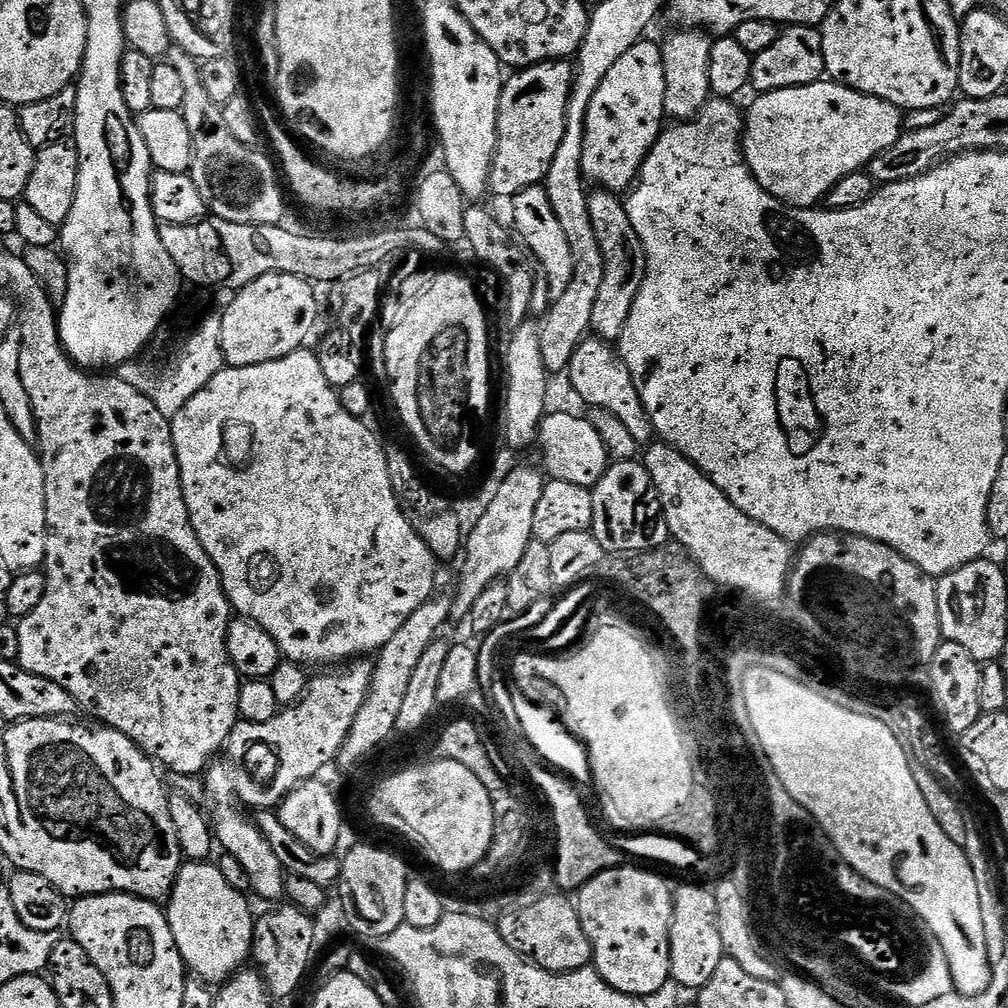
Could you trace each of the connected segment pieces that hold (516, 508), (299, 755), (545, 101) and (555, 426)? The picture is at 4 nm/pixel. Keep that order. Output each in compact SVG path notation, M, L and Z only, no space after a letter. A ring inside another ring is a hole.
M517 466L507 475L506 482L499 487L499 493L494 502L487 507L486 514L479 519L478 526L468 536L462 548L464 568L459 569L459 581L454 588L452 600L452 616L471 617L474 601L478 594L486 590L486 586L503 581L518 566L526 546L530 546L534 530L534 510L542 498L542 490L546 476L539 467L523 468Z
M356 658L339 670L321 671L324 672L321 676L313 675L309 679L304 695L295 704L277 712L270 722L237 723L228 738L226 753L232 766L236 793L249 809L275 809L298 785L319 777L320 771L339 757L340 748L350 734L350 726L354 726L354 718L358 718L358 710L364 705L372 681L372 667L367 659ZM260 755L276 755L276 773L272 780L264 780L262 769L248 768L248 764L254 763Z
M567 59L547 60L541 64L531 64L529 68L521 68L511 73L512 77L503 81L500 89L500 105L498 106L498 122L496 123L496 150L492 154L492 169L488 179L488 192L496 196L515 198L519 192L527 188L543 185L548 179L548 171L552 165L554 154L558 154L558 146L562 142L562 134L566 130L566 109L572 93L573 69Z
M549 411L540 422L538 448L544 451L547 475L554 480L574 482L574 486L592 488L608 469L610 457L598 430L594 430L591 419L571 416L568 412Z

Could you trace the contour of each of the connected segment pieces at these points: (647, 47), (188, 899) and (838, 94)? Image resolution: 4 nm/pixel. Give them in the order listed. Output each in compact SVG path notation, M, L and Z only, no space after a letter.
M645 38L639 44L630 46L630 50L626 50L626 54L614 62L610 74L602 78L602 86L598 86L594 98L590 98L590 110L586 110L580 174L589 185L606 192L624 194L631 189L640 175L640 167L648 157L648 151L655 146L666 124L666 70L662 70L660 44L651 44L650 40Z
M184 862L181 863L180 872L176 876L176 884L172 888L172 894L166 901L166 913L170 930L173 931L174 942L176 943L177 949L183 958L187 971L193 976L200 977L201 980L208 981L209 985L220 986L225 982L232 979L237 972L241 971L245 967L244 963L249 963L250 953L252 951L252 938L254 935L254 915L248 909L248 904L245 897L238 890L234 890L234 886L230 886L230 882L226 882L226 878L222 874L222 870L215 863L212 862Z
M821 78L807 84L806 86L798 86L797 88L787 88L786 90L774 90L773 92L762 92L755 97L756 101L749 106L748 112L744 116L744 130L742 133L742 147L744 150L744 160L748 164L748 169L754 174L754 178L767 190L770 195L776 199L781 205L791 206L796 210L808 210L827 197L828 191L831 190L838 182L842 182L842 178L846 178L850 174L867 169L868 164L878 154L882 154L882 150L886 150L890 146L894 146L894 142L898 142L902 125L900 125L901 109L896 108L890 102L880 100L877 96L868 96L865 92L856 92L853 88L847 88L844 84L837 84L831 78Z

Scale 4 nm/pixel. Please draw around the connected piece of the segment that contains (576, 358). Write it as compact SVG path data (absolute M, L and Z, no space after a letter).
M599 338L585 339L572 355L566 379L572 383L573 390L588 403L589 409L601 408L614 414L614 418L618 418L618 422L622 422L622 426L630 430L637 446L653 443L652 420L646 414L646 406L634 386L634 378L630 378L630 370L620 359L615 347L609 346Z

